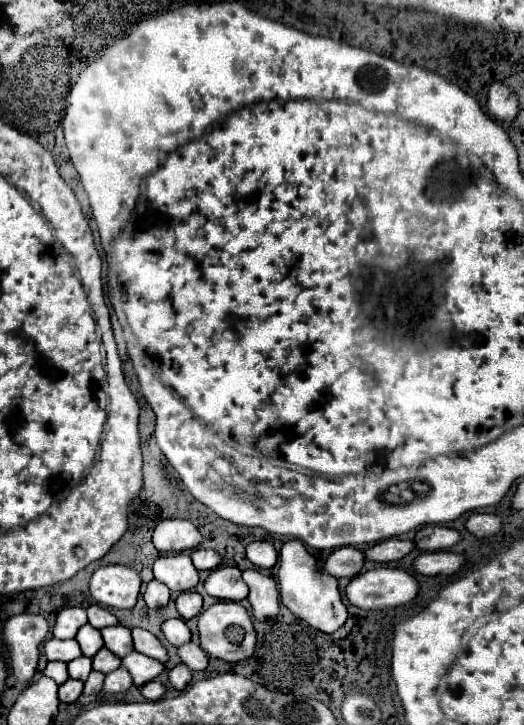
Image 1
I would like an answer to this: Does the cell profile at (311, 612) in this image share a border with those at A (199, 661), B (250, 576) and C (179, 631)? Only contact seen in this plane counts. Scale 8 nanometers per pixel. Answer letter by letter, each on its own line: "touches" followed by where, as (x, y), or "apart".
A: apart
B: touches (279, 594)
C: apart

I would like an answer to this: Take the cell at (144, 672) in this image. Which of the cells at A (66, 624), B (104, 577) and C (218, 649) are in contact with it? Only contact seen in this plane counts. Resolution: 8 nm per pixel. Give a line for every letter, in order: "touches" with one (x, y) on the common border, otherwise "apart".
A: apart
B: apart
C: apart

